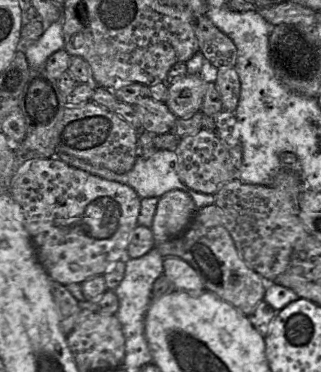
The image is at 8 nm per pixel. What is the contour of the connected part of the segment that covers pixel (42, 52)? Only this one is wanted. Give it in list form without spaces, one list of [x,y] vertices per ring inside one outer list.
[[[61,16],[44,30],[37,41],[19,50],[24,51],[29,68],[41,68],[50,55],[63,48],[63,17]]]

